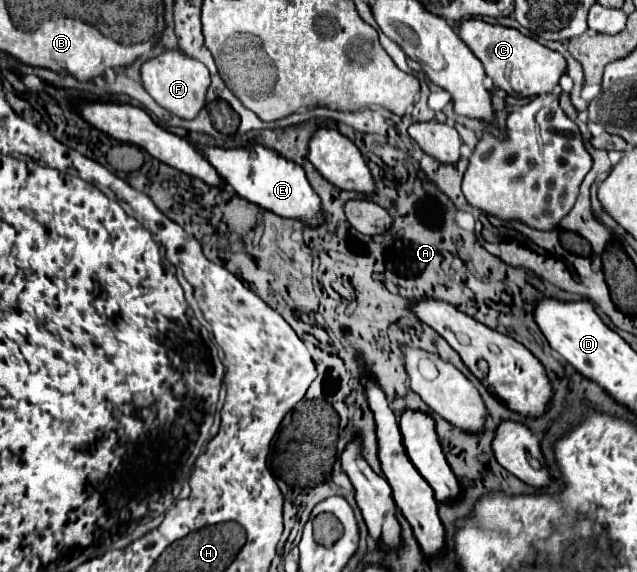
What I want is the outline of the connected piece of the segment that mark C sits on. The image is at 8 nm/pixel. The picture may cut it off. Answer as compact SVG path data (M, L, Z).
M470 18L460 25L460 37L482 61L484 71L492 79L494 87L504 89L508 95L532 97L554 93L558 89L560 77L566 73L566 59L560 53L540 45L532 37L522 35L518 29Z

